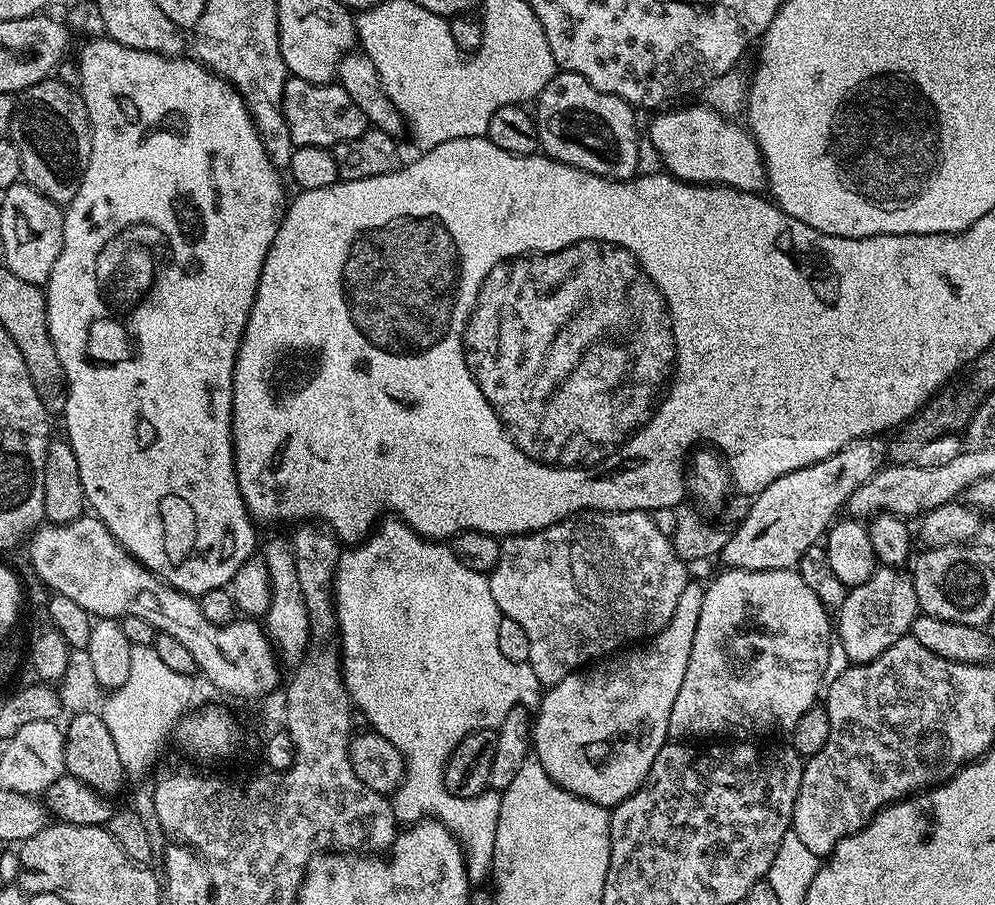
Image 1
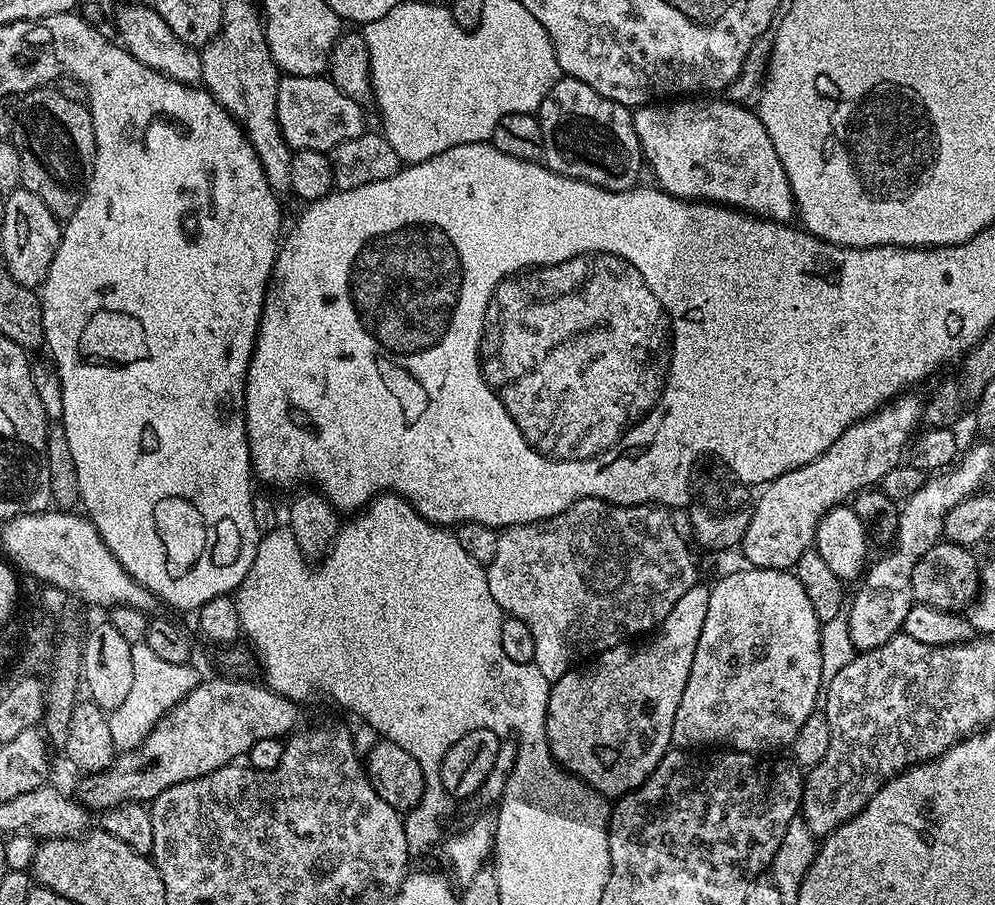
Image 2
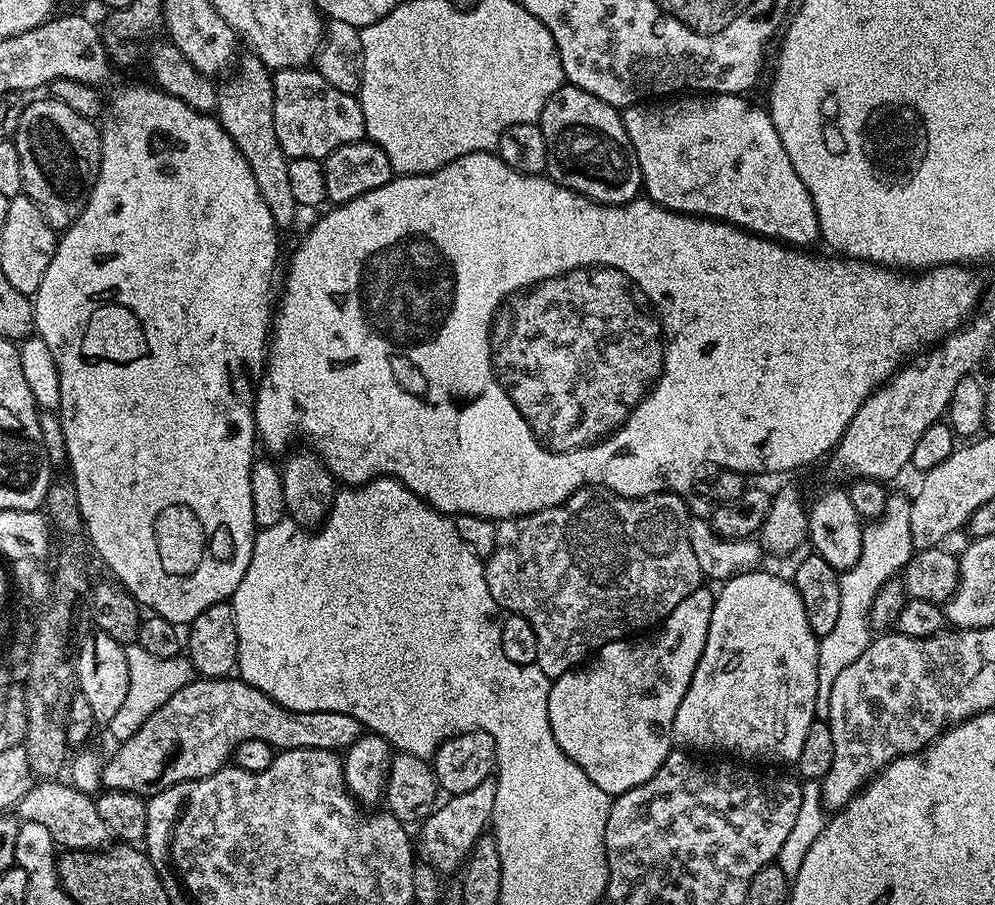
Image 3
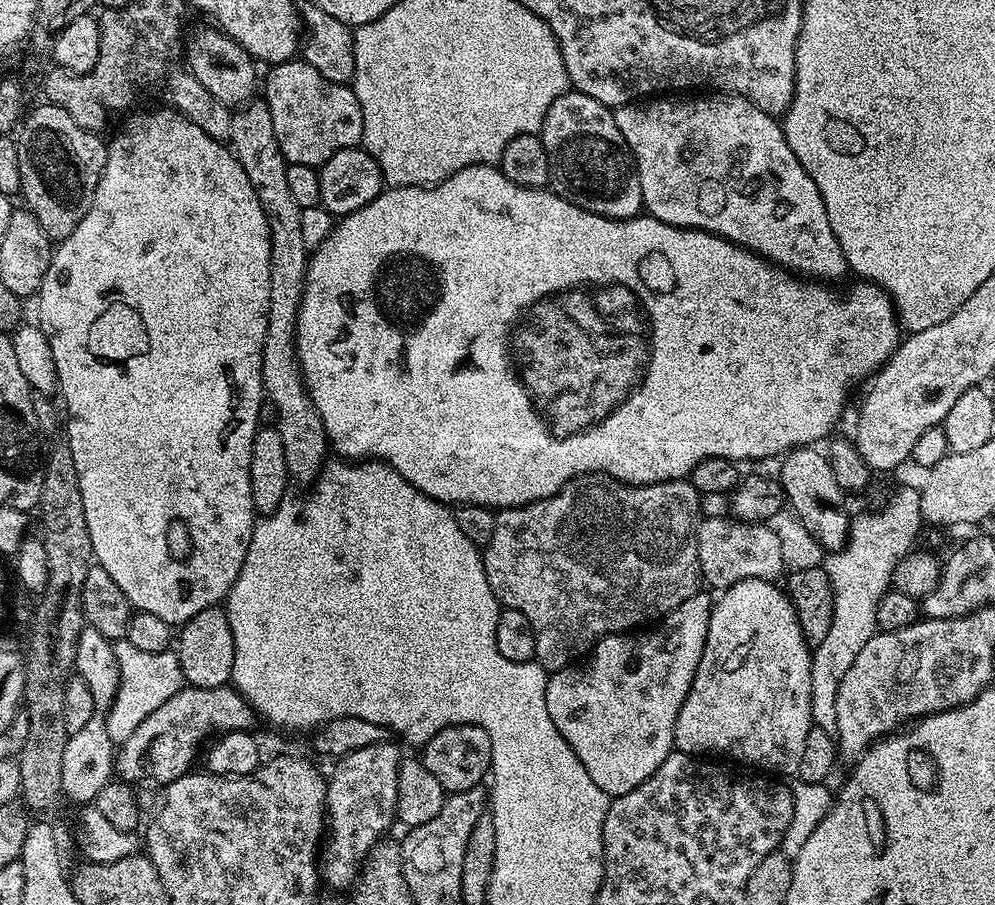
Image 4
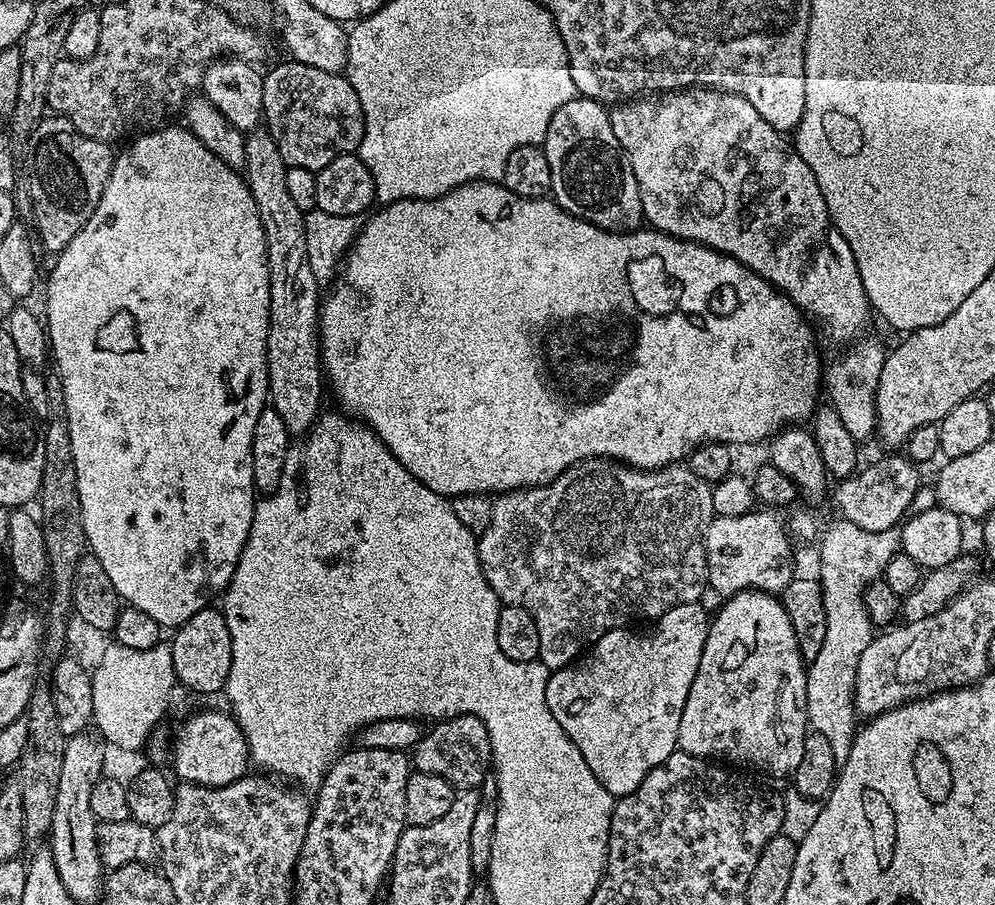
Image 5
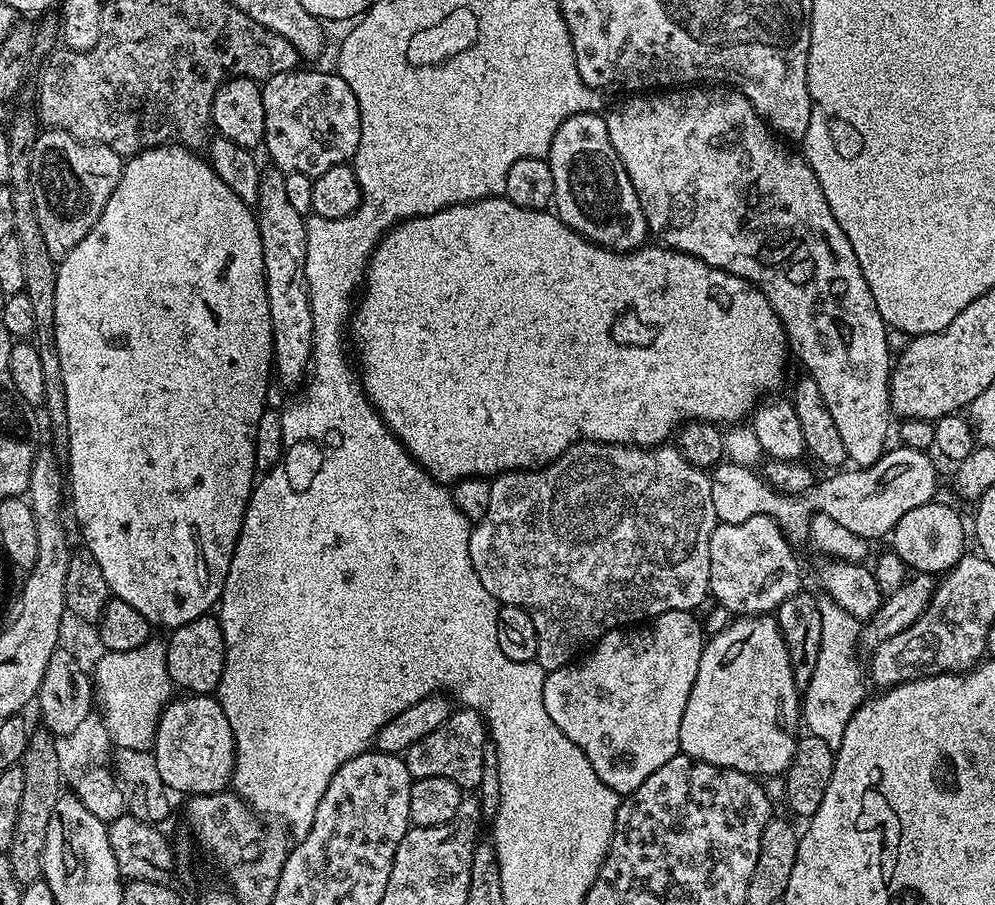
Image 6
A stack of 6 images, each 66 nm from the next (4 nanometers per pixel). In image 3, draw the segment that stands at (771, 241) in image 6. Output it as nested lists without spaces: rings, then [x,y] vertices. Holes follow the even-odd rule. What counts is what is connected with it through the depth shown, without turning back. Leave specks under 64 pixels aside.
[[[680,94],[675,98],[664,98],[659,102],[641,102],[632,104],[623,109],[626,134],[630,134],[630,142],[634,146],[634,154],[640,163],[640,178],[643,191],[647,199],[668,208],[672,212],[683,212],[706,216],[714,220],[723,220],[725,224],[732,224],[736,228],[742,228],[751,232],[754,236],[764,236],[768,240],[779,240],[789,246],[795,246],[801,250],[807,249],[808,244],[821,239],[818,226],[818,214],[806,186],[802,186],[802,178],[798,178],[798,170],[790,162],[790,154],[786,154],[786,146],[782,146],[782,138],[778,138],[778,130],[774,130],[774,122],[768,115],[767,107],[751,104],[748,98],[740,94]]]

